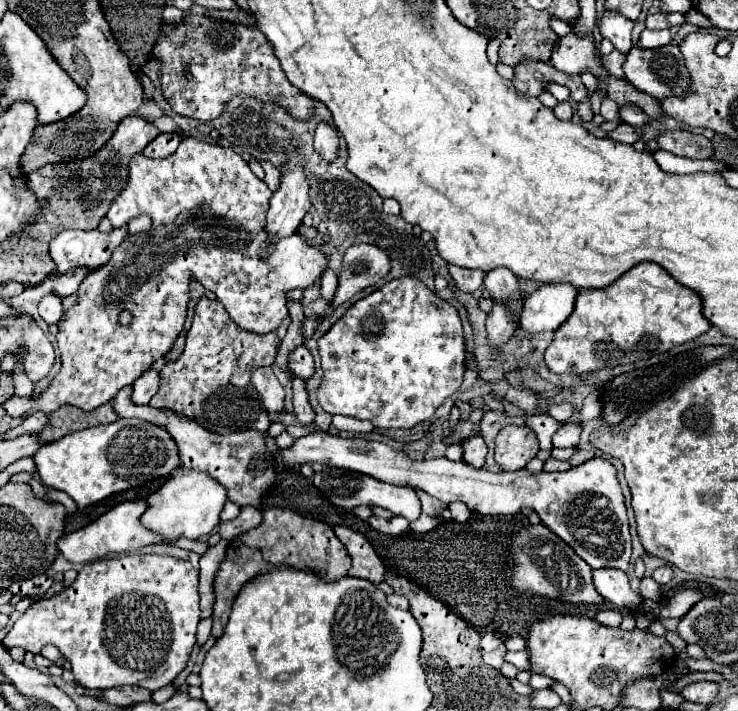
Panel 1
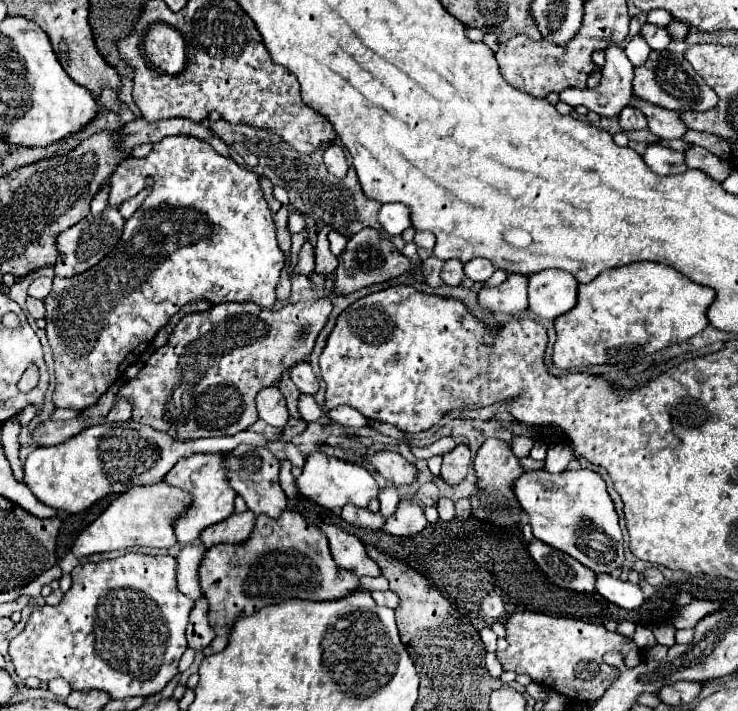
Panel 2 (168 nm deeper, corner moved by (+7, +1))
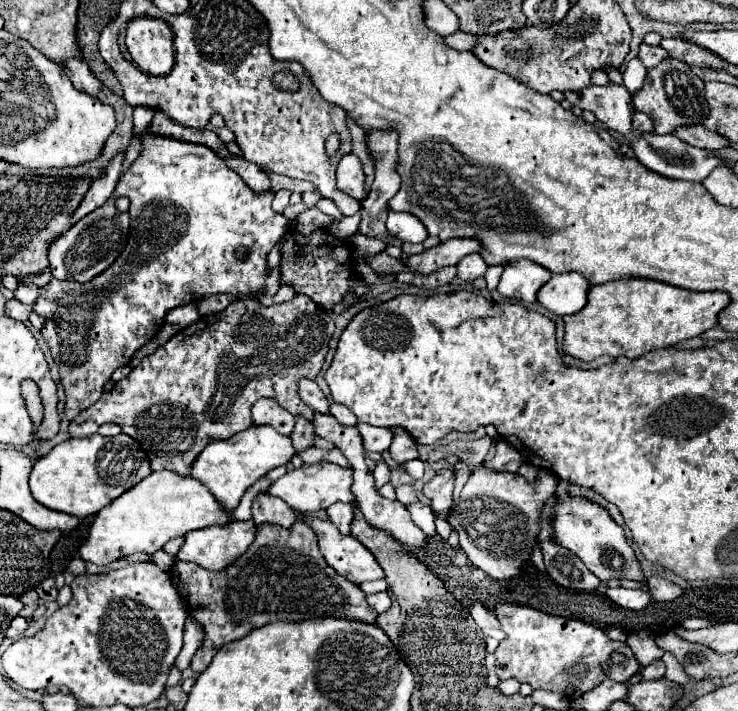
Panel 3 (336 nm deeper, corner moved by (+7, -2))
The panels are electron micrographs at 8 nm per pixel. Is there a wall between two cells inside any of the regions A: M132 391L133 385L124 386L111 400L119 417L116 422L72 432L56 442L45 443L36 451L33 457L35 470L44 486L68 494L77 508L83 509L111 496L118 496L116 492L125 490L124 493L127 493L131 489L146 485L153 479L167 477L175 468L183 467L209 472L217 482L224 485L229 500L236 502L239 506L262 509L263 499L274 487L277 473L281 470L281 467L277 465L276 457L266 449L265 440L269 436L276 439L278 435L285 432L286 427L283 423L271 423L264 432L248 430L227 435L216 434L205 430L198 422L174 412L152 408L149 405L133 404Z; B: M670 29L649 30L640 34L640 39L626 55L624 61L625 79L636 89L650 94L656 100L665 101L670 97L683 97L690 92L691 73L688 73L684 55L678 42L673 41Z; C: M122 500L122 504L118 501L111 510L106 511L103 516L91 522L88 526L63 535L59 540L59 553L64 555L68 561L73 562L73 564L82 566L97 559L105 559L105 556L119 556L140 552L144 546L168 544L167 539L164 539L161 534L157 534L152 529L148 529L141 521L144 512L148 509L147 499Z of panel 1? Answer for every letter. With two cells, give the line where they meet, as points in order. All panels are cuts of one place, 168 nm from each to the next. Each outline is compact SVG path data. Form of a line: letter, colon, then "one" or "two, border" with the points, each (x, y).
A: two, border (119, 418), (145, 419), (163, 426), (178, 448), (181, 466)
B: two, border (674, 41), (653, 49), (644, 49), (635, 45)
C: one

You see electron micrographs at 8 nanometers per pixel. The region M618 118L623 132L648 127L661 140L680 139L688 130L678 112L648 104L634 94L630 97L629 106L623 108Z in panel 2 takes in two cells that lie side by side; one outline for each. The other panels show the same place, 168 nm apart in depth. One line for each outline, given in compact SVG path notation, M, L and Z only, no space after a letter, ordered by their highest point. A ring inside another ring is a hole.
M634 94L630 97L629 106L645 115L648 128L661 140L680 139L688 130L678 112L648 104L648 101L641 100L641 97L636 97Z
M631 106L623 108L618 118L619 125L622 127L623 132L640 130L648 127L648 121L645 115Z

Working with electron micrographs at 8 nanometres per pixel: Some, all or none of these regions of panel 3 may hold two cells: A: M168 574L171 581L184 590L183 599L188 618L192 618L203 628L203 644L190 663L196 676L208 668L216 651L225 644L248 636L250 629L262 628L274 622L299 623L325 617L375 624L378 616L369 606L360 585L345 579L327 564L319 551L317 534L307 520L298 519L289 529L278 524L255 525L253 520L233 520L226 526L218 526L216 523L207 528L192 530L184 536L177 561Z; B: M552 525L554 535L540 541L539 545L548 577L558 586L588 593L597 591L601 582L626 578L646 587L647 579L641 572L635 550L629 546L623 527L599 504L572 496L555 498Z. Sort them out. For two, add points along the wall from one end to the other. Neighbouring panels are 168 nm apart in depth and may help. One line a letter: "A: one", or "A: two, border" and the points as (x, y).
A: two, border (257, 525), (249, 547), (233, 563), (221, 569), (209, 570), (196, 563), (177, 559)
B: two, border (552, 536), (557, 542), (572, 551), (601, 581)

